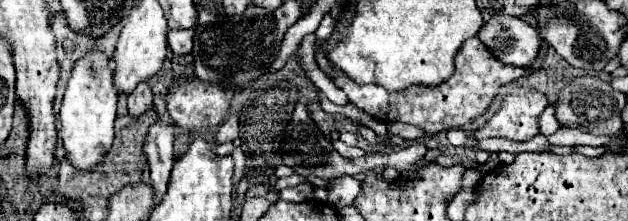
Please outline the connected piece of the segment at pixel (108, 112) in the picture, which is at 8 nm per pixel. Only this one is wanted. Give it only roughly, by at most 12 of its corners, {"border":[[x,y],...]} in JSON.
{"border":[[76,61],[60,107],[66,159],[94,171],[114,141],[112,63]]}

